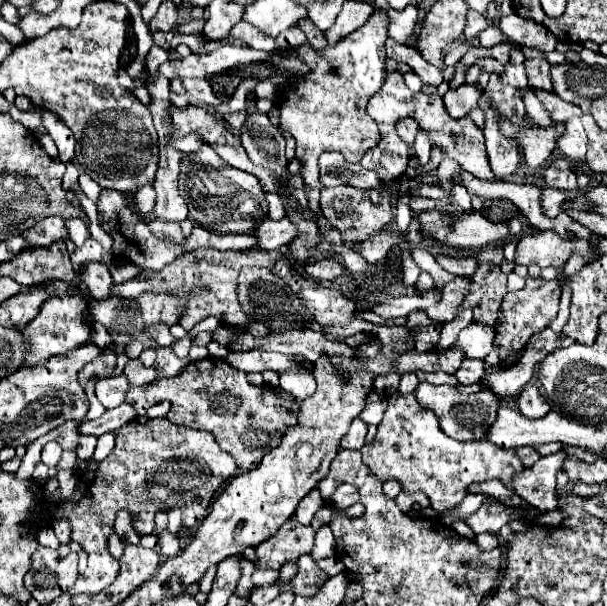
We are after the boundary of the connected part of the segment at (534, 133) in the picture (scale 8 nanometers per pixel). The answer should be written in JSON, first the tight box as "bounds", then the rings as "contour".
{"bounds":[502,121,564,169],"contour":[[[502,121],[502,135],[516,139],[526,151],[526,165],[530,169],[536,169],[554,153],[558,139],[564,135],[564,123],[556,123],[550,127],[516,127],[508,121]]]}

